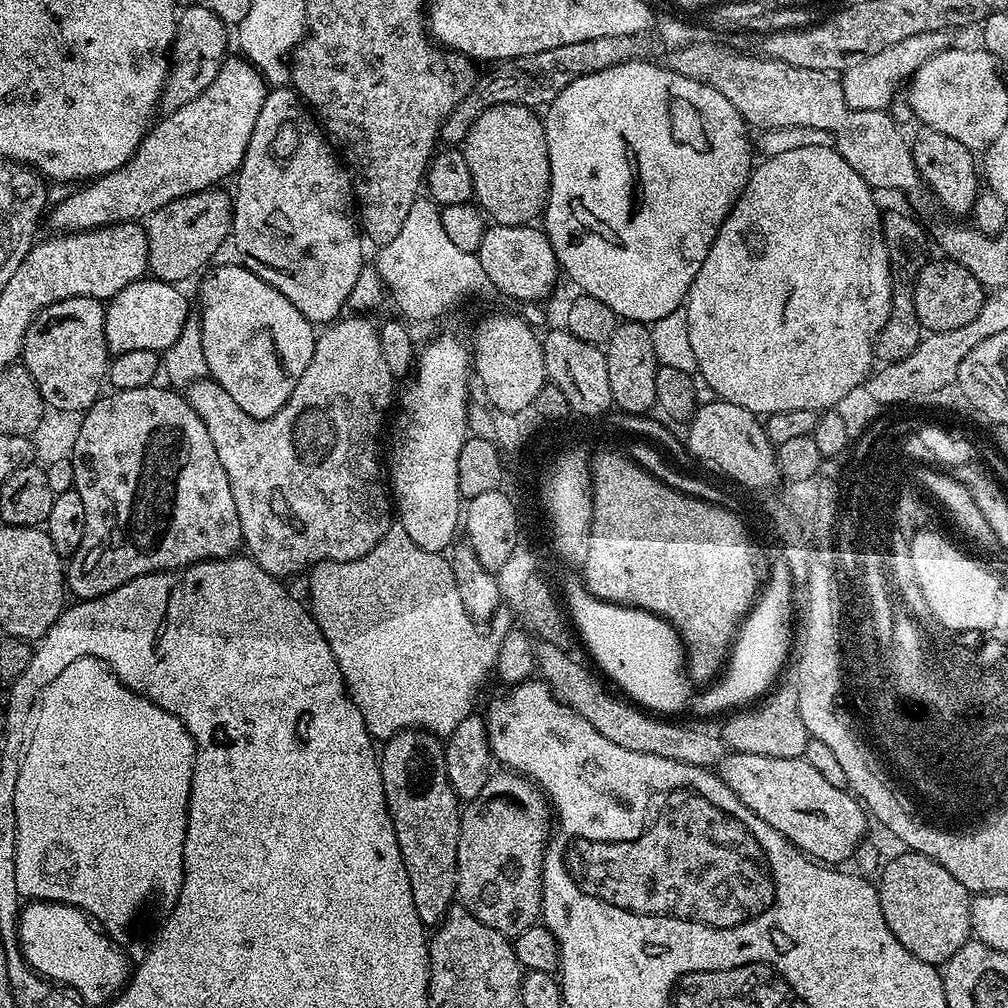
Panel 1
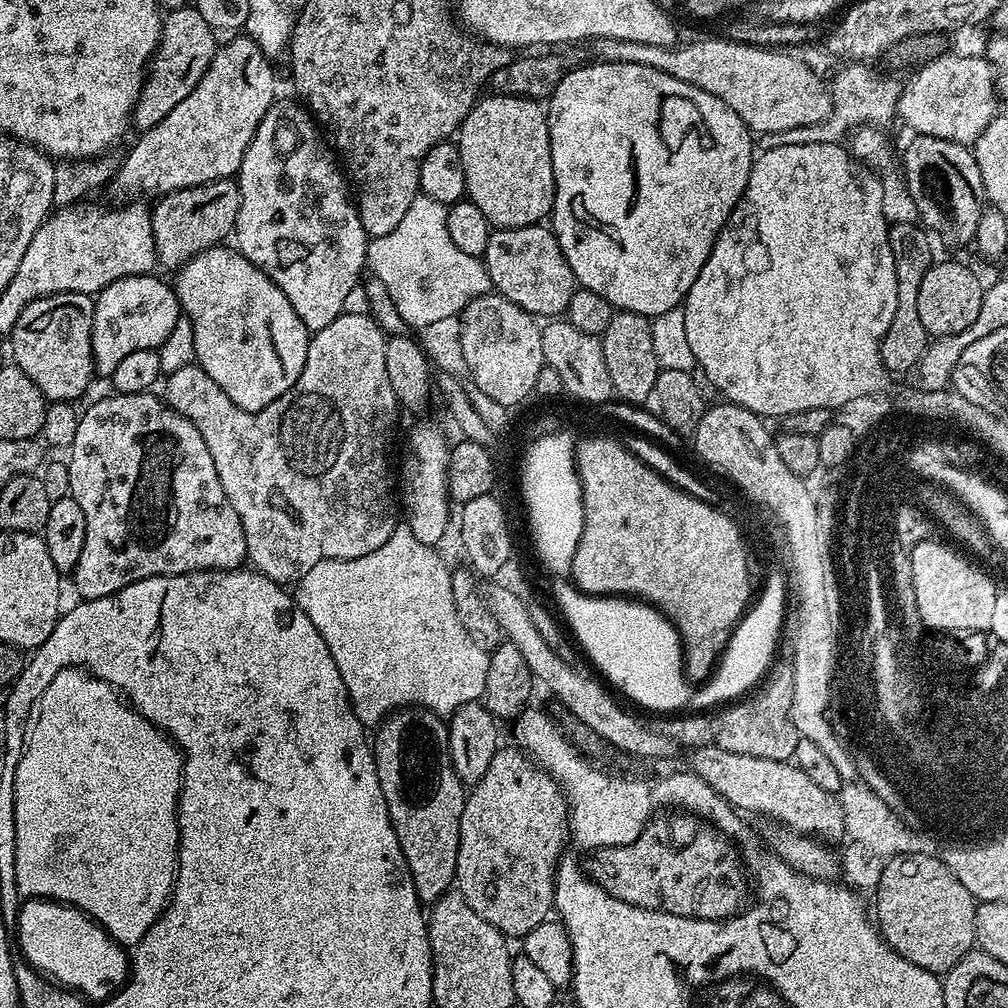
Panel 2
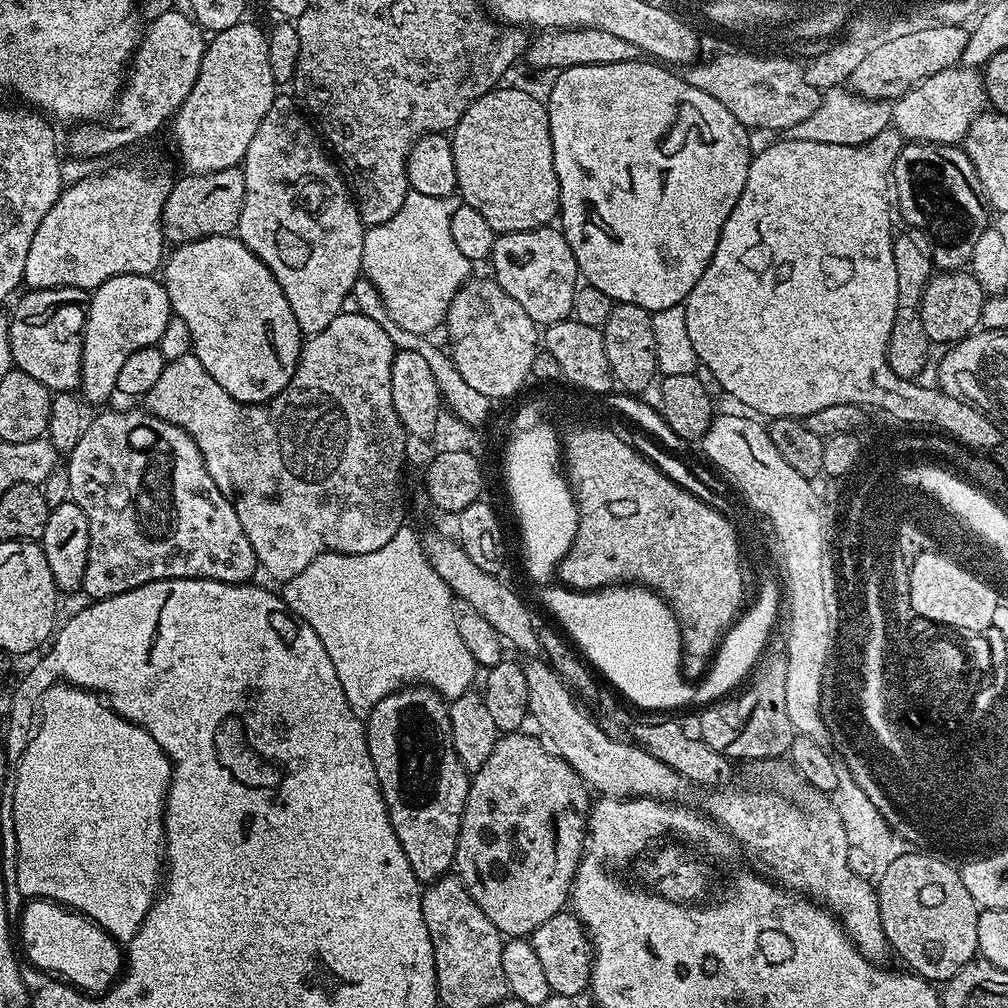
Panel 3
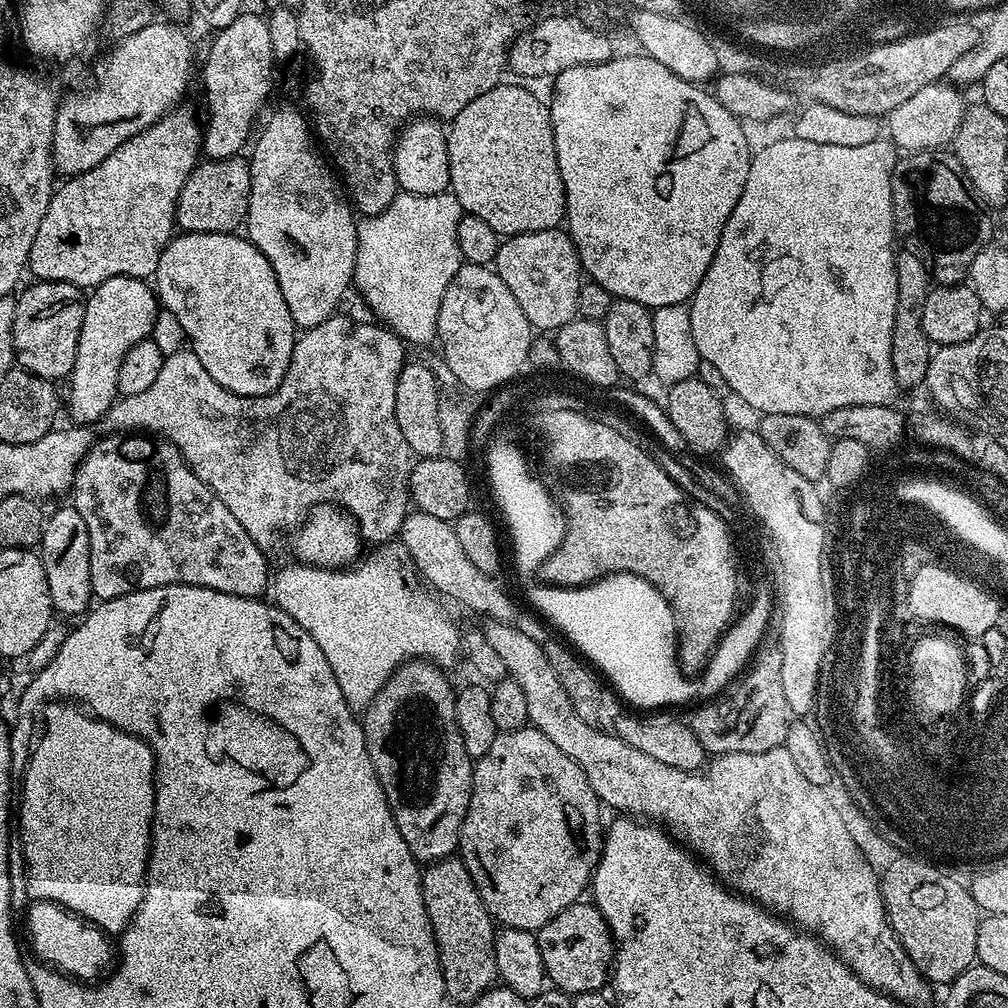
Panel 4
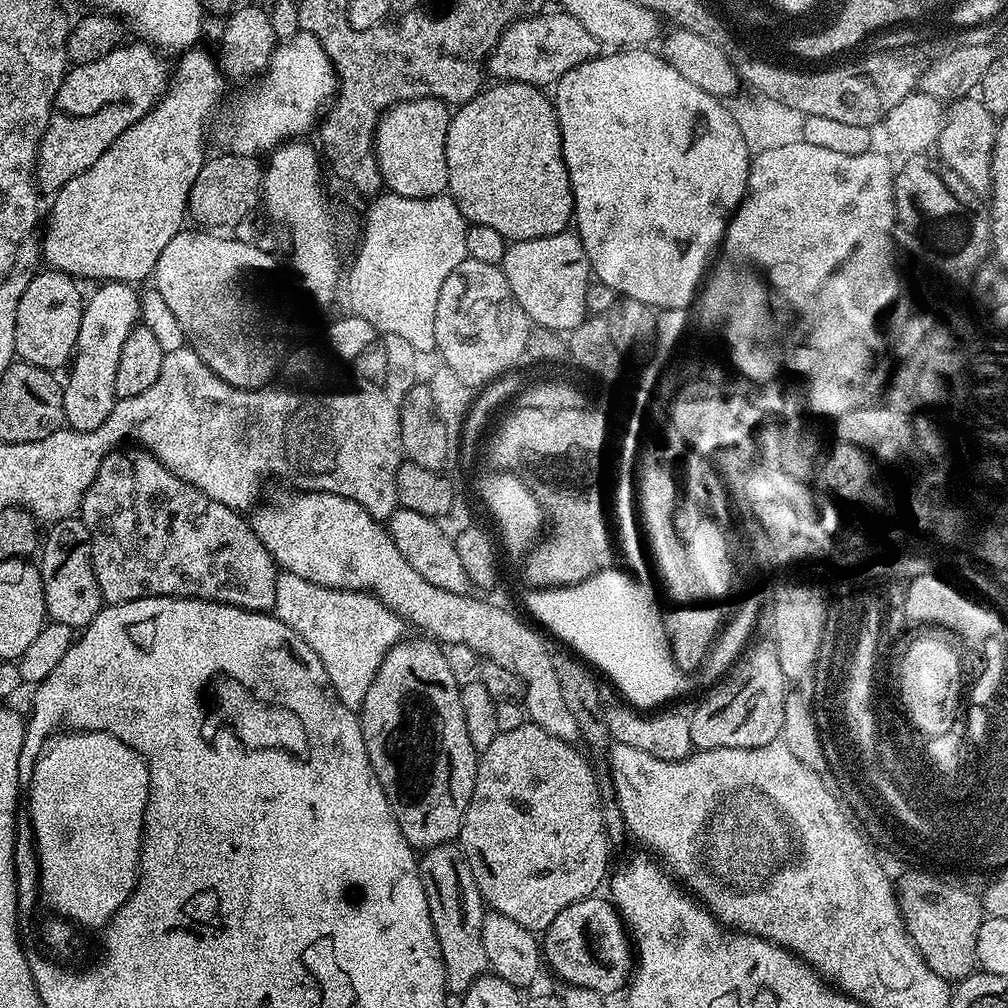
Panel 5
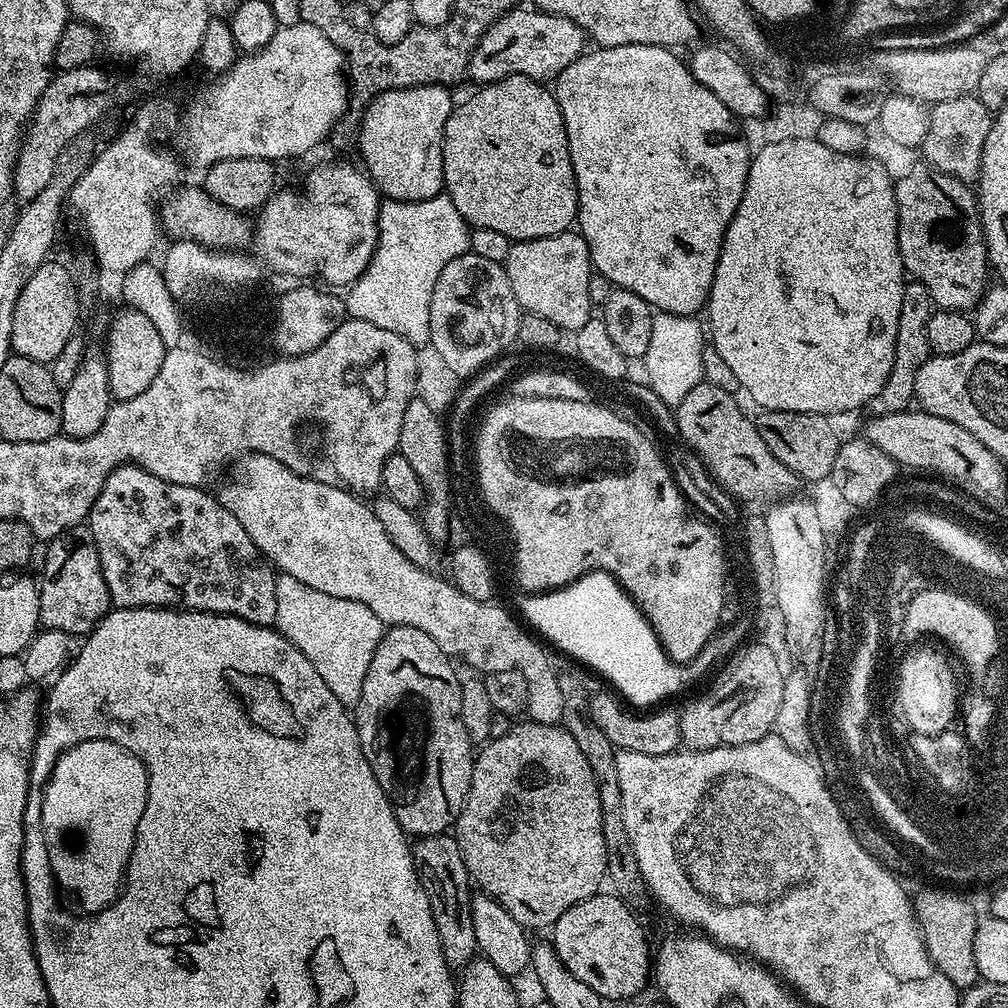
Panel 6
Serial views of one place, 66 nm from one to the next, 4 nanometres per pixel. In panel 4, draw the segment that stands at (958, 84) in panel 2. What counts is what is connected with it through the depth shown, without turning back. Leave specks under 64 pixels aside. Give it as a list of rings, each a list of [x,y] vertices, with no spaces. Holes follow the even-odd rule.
[[[937,82],[930,86],[922,86],[914,98],[906,98],[902,106],[898,106],[893,112],[888,113],[887,135],[897,149],[908,152],[922,152],[925,150],[940,150],[951,145],[956,136],[958,126],[964,117],[966,99],[959,87],[948,82]]]

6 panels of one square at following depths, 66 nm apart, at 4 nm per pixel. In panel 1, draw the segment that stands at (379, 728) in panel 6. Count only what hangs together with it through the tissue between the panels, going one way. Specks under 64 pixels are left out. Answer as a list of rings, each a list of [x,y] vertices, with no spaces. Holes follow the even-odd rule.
[[[409,730],[383,741],[378,752],[382,786],[392,815],[392,825],[398,838],[402,862],[410,878],[410,894],[414,894],[414,910],[418,910],[418,918],[426,926],[439,926],[457,899],[456,859],[462,804],[456,799],[454,790],[450,786],[450,778],[446,774],[444,745],[445,741],[441,737],[433,736],[430,732]]]

